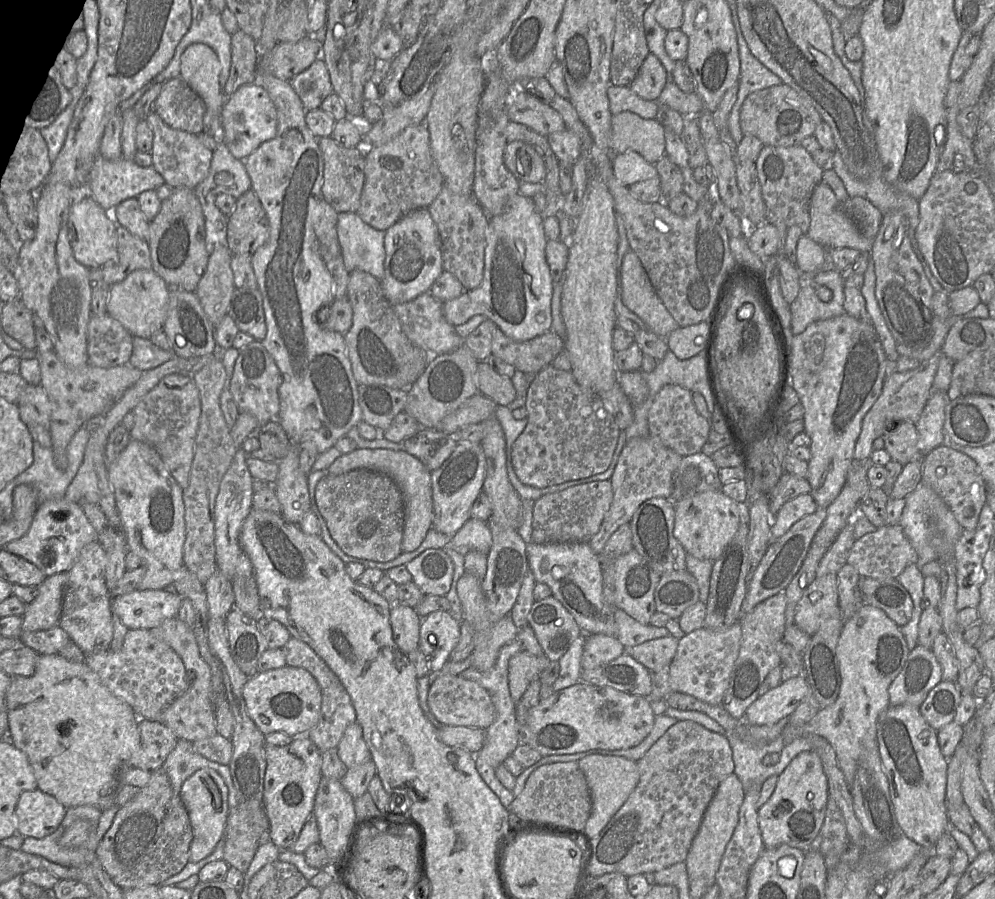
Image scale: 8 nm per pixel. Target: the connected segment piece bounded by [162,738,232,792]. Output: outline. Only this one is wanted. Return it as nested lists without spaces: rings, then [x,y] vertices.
[[[179,738],[174,749],[168,755],[162,768],[167,773],[170,783],[176,792],[180,792],[182,785],[192,774],[203,768],[217,771],[224,779],[231,779],[229,765],[222,765],[196,753],[192,743]]]

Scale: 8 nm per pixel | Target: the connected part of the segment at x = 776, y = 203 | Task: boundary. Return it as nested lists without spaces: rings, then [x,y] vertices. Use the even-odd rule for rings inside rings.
[[[764,145],[755,166],[767,210],[783,220],[787,227],[798,226],[805,235],[810,226],[810,199],[815,187],[822,181],[824,170],[801,145]]]

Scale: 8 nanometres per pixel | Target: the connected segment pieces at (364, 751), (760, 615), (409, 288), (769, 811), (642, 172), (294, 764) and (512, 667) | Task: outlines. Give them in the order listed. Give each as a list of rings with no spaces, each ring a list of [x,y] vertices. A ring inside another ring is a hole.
[[[357,722],[348,725],[345,729],[337,745],[337,753],[347,769],[371,760],[362,727]]]
[[[785,590],[760,602],[740,619],[741,642],[738,657],[734,663],[729,686],[723,695],[721,706],[733,718],[743,721],[747,708],[759,697],[759,689],[768,673],[781,664],[777,645],[783,640],[786,628]]]
[[[427,208],[414,210],[385,230],[384,276],[381,285],[384,295],[393,306],[415,299],[430,292],[435,280],[442,273],[441,240],[435,222]]]
[[[813,750],[799,753],[778,775],[773,793],[758,809],[758,823],[765,848],[787,844],[808,851],[823,825],[827,800],[828,781],[821,759]]]
[[[633,151],[613,154],[613,173],[619,183],[625,187],[658,177],[655,165]]]
[[[302,732],[296,734],[295,736],[291,736],[293,737],[292,742],[285,746],[275,746],[271,744],[265,744],[266,770],[264,775],[263,807],[269,821],[270,841],[273,842],[280,850],[286,850],[296,842],[305,821],[307,820],[310,814],[313,814],[314,800],[322,777],[321,774],[322,752],[310,740],[310,738],[308,738],[307,734],[308,732]]]
[[[523,650],[509,660],[508,682],[512,699],[518,702],[535,678],[550,664],[546,655],[537,656]]]

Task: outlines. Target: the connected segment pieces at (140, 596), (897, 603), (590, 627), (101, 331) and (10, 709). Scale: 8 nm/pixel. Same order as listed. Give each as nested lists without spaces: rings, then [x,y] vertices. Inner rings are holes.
[[[133,590],[118,597],[112,597],[112,611],[121,623],[130,630],[151,630],[166,619],[176,617],[182,598],[177,593],[164,590]]]
[[[860,577],[858,588],[865,603],[883,610],[899,627],[910,621],[913,601],[898,578]]]
[[[530,542],[526,546],[529,569],[533,572],[536,583],[548,585],[552,595],[573,615],[575,621],[585,634],[616,635],[614,612],[603,598],[603,575],[599,555],[595,554],[589,543],[550,543]]]
[[[107,312],[91,315],[88,324],[88,363],[112,368],[129,363],[134,336]]]
[[[59,654],[40,655],[33,675],[12,676],[6,692],[6,739],[23,751],[34,771],[37,788],[53,796],[66,809],[93,806],[101,811],[114,806],[120,772],[141,746],[139,719],[132,707],[102,684],[86,663],[69,662]]]

